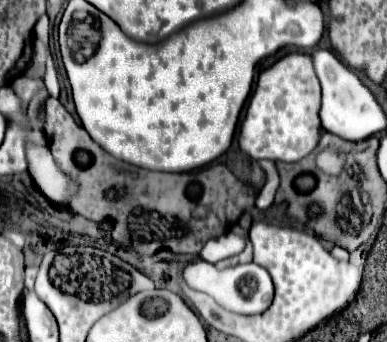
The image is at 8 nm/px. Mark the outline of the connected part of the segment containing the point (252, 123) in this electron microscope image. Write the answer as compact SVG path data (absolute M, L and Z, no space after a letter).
M292 52L280 58L274 66L260 72L256 90L246 108L246 116L240 126L240 148L256 158L298 162L308 156L320 140L320 82L312 68L312 58L302 52Z

